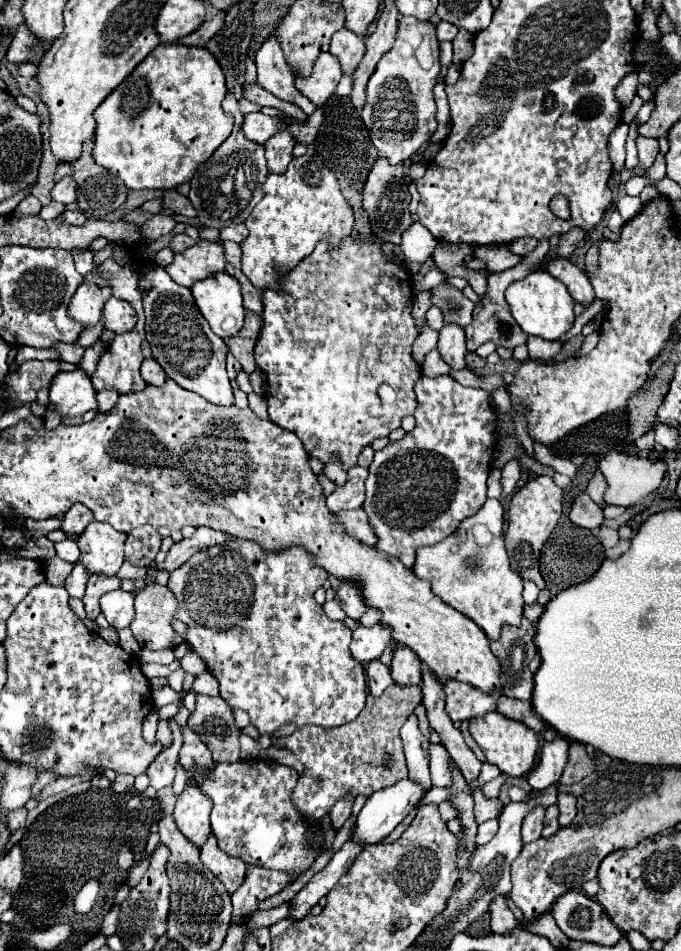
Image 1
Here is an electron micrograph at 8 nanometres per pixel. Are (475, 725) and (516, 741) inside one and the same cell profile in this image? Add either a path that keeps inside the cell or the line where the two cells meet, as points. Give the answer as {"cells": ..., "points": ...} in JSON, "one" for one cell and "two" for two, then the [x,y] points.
{"cells":"one","points":[[502,740]]}

